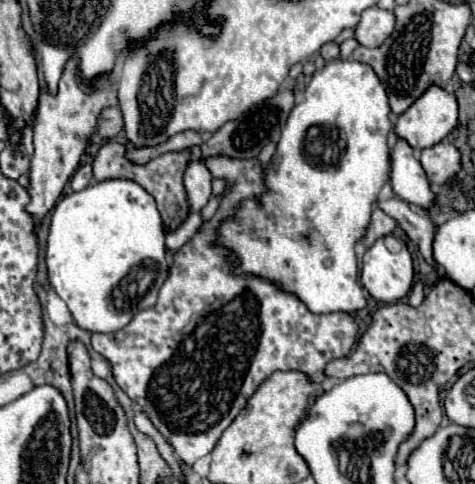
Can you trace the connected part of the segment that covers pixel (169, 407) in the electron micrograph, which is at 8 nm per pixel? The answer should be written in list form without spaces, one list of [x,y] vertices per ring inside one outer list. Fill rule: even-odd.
[[[205,158],[205,166],[213,178],[225,178],[231,186],[223,196],[217,214],[203,226],[199,234],[179,250],[173,252],[173,264],[165,284],[159,290],[157,304],[141,310],[133,316],[129,326],[113,334],[93,334],[91,346],[105,356],[113,366],[115,382],[127,392],[131,400],[141,404],[155,428],[167,438],[175,454],[189,466],[197,458],[209,454],[223,430],[245,408],[249,396],[257,386],[275,370],[301,370],[313,382],[323,382],[323,368],[333,358],[343,358],[351,352],[357,340],[357,324],[347,312],[313,314],[293,294],[283,292],[279,286],[265,282],[257,276],[235,276],[225,256],[229,250],[213,248],[211,242],[217,236],[217,226],[223,218],[231,216],[235,206],[253,196],[265,192],[263,166],[257,158],[241,162],[239,158]]]

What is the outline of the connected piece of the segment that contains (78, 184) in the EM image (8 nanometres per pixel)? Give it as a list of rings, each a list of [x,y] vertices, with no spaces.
[[[83,164],[77,168],[73,180],[71,180],[71,188],[73,190],[83,190],[89,186],[89,182],[93,180],[93,172],[91,172],[91,164]]]

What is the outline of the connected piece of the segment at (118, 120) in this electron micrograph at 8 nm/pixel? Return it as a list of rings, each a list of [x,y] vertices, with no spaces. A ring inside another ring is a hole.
[[[111,106],[105,108],[101,118],[99,118],[99,126],[97,126],[97,136],[99,138],[113,138],[123,130],[123,114],[119,106]]]

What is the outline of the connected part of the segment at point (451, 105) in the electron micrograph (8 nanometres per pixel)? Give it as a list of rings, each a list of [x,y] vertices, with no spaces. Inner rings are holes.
[[[429,86],[429,90],[425,90],[425,94],[421,94],[421,98],[417,98],[417,102],[413,102],[413,106],[409,106],[409,110],[405,110],[405,114],[399,116],[395,132],[399,138],[407,140],[409,146],[423,150],[439,144],[455,126],[457,126],[455,94],[447,92],[441,86]]]

